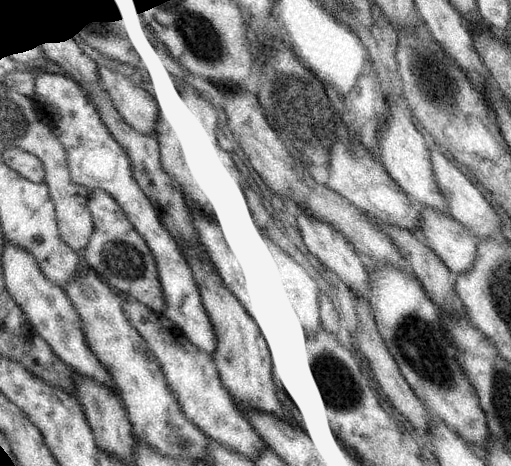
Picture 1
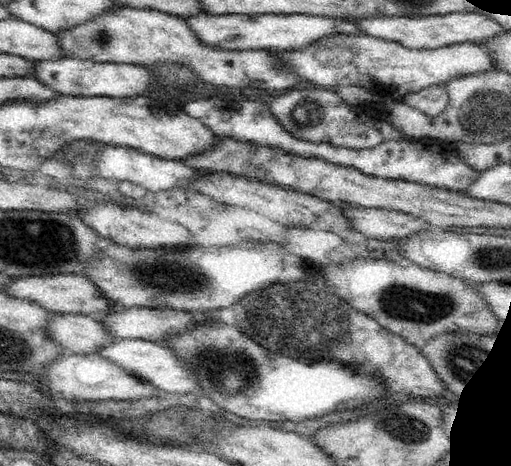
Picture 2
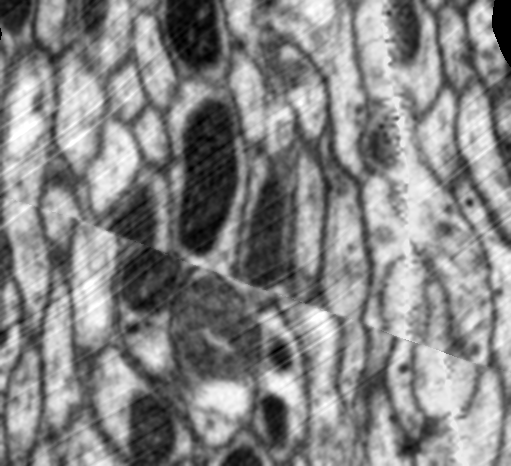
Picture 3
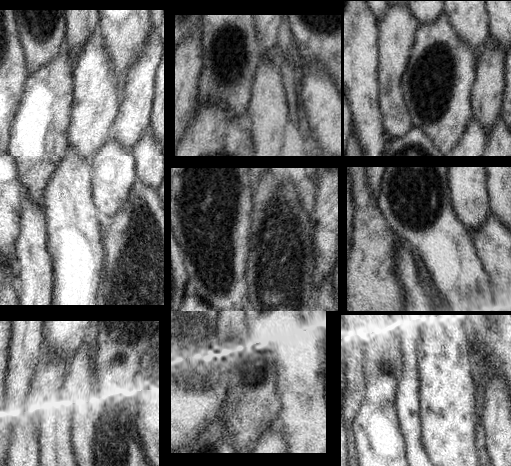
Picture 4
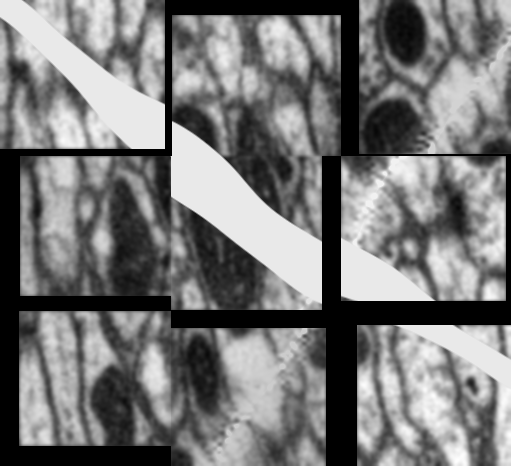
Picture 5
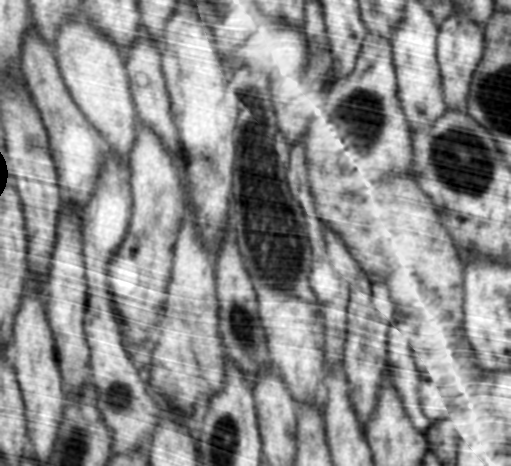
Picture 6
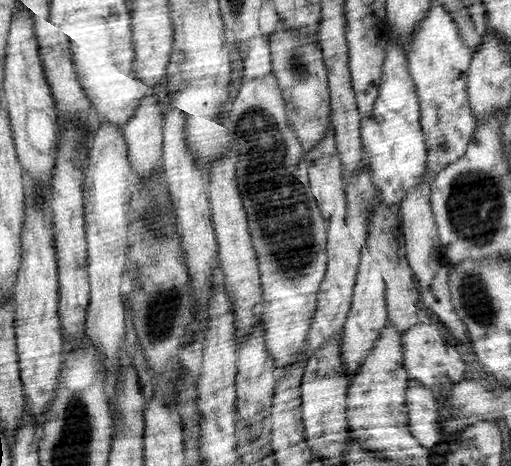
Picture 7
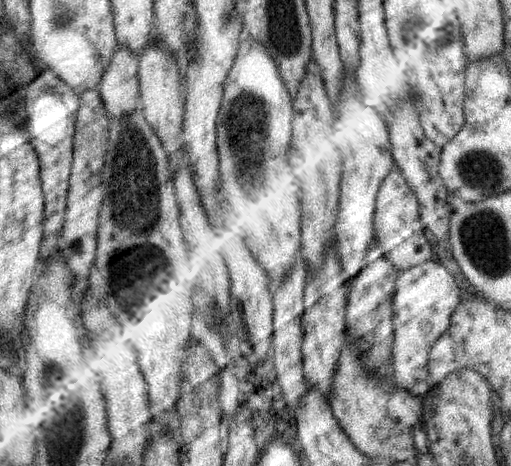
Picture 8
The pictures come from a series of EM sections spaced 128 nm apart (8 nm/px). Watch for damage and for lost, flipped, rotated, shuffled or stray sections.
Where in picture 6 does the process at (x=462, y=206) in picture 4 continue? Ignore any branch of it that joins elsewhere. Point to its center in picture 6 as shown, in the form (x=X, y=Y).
(x=414, y=41)

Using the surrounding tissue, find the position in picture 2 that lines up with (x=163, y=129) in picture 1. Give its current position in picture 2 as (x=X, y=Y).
(x=368, y=227)

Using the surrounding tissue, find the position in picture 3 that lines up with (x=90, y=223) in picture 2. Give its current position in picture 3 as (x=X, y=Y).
(x=237, y=98)

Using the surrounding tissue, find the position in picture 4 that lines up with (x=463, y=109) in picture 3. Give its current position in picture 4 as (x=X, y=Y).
(x=494, y=189)

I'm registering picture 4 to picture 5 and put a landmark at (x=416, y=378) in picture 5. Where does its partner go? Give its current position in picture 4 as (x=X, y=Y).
(x=443, y=408)

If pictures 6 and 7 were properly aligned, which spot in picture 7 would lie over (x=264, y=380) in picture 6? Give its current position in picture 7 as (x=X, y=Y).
(x=249, y=389)

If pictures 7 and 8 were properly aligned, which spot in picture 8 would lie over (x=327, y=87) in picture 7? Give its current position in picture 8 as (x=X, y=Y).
(x=312, y=60)

